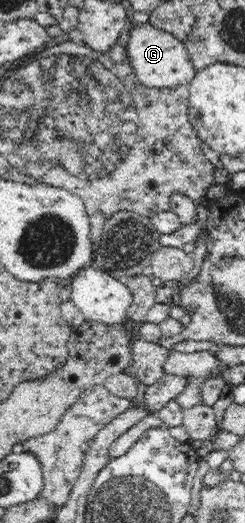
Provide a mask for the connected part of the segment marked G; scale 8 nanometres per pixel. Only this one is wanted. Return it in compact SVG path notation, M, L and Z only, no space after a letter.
M138 22L129 30L126 52L138 80L147 88L173 88L190 83L196 74L185 44L173 34L157 29L147 22Z

